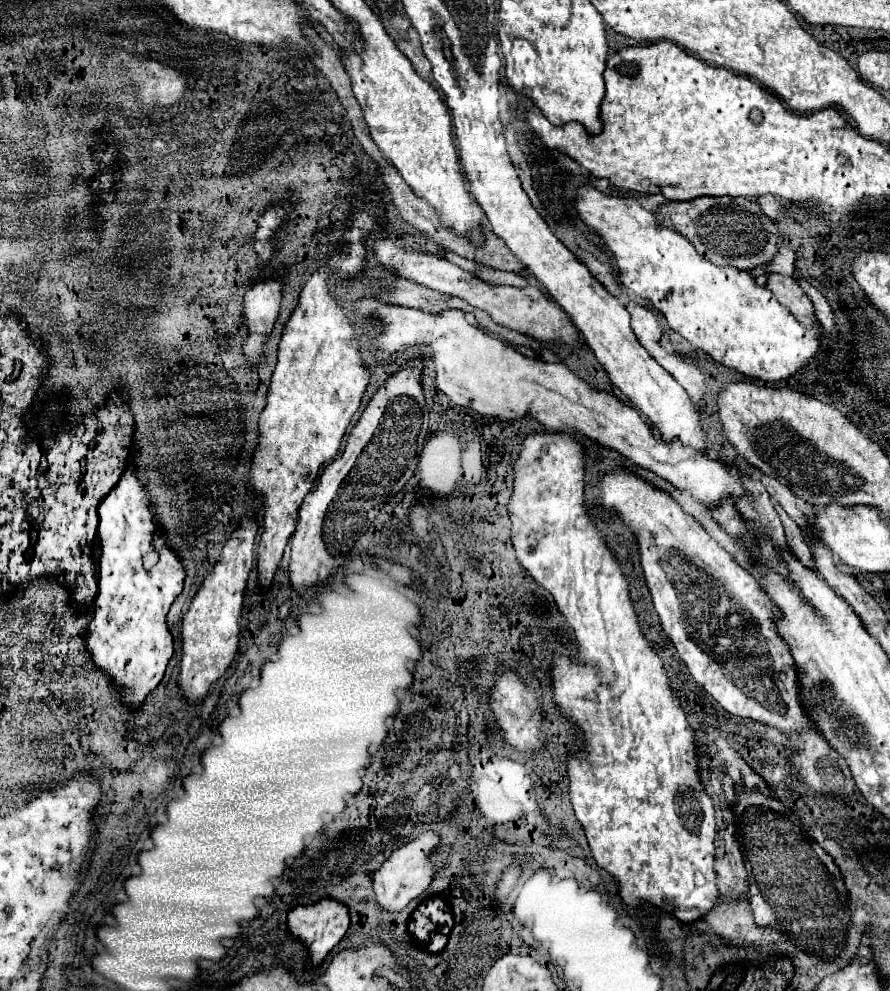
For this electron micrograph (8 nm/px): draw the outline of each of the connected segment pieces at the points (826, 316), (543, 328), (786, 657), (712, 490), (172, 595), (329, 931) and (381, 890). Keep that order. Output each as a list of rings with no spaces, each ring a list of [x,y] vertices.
[[[799,278],[797,284],[799,284],[801,290],[809,296],[809,300],[811,300],[811,304],[813,304],[813,308],[815,308],[815,312],[817,312],[821,324],[823,324],[823,328],[825,328],[825,330],[831,330],[831,328],[835,326],[835,316],[833,316],[829,304],[827,304],[827,300],[825,300],[809,282],[805,282],[805,280]]]
[[[373,240],[371,250],[377,256],[377,260],[381,260],[383,264],[389,264],[399,276],[419,282],[431,290],[437,290],[437,292],[443,292],[449,296],[459,296],[461,300],[469,302],[471,306],[485,310],[493,318],[493,322],[497,322],[501,326],[517,330],[525,336],[533,336],[541,342],[561,340],[565,344],[577,344],[577,330],[571,324],[569,316],[563,312],[563,308],[559,308],[543,292],[539,292],[537,286],[515,288],[515,286],[485,284],[477,276],[461,270],[459,266],[455,266],[443,258],[421,254],[415,250],[407,250],[405,246],[399,246],[395,240]]]
[[[607,474],[599,492],[603,504],[607,508],[611,504],[621,522],[635,528],[655,610],[691,676],[727,712],[783,732],[793,750],[791,762],[807,788],[833,796],[853,794],[853,778],[845,760],[813,728],[801,706],[797,666],[777,632],[775,618],[771,618],[775,608],[759,590],[753,574],[739,566],[667,492],[657,490],[641,476]]]
[[[361,300],[357,306],[363,312],[379,314],[385,322],[385,334],[377,340],[379,356],[405,352],[409,346],[413,352],[427,352],[433,358],[437,370],[435,386],[463,408],[471,408],[479,414],[499,420],[533,416],[553,432],[577,430],[587,438],[617,450],[643,470],[665,478],[679,490],[689,490],[705,506],[711,506],[725,496],[729,496],[733,502],[743,496],[743,486],[735,470],[727,470],[721,462],[715,462],[691,448],[683,448],[679,440],[671,444],[655,440],[651,428],[637,410],[629,408],[607,392],[593,390],[565,364],[547,364],[523,356],[507,342],[489,336],[477,326],[471,326],[461,310],[445,310],[443,314],[435,316],[413,308],[385,306],[377,300]]]
[[[129,464],[119,484],[103,498],[99,506],[99,594],[95,598],[93,618],[87,630],[87,652],[97,668],[105,670],[117,686],[121,686],[123,702],[139,708],[147,694],[163,680],[169,658],[173,656],[173,636],[167,628],[165,616],[173,600],[181,594],[185,582],[185,566],[181,556],[167,544],[163,530],[153,518],[153,506],[147,488],[137,478],[135,464]]]
[[[319,900],[319,904],[311,904],[307,908],[299,906],[289,912],[289,932],[295,934],[309,950],[309,964],[317,966],[323,958],[339,944],[339,940],[349,930],[349,908],[339,904],[337,900]]]
[[[421,832],[415,840],[403,844],[401,848],[397,848],[383,864],[381,868],[375,872],[373,876],[373,890],[377,896],[377,904],[389,912],[399,912],[403,910],[413,898],[421,896],[423,892],[427,892],[427,888],[431,886],[433,878],[437,876],[437,866],[433,866],[433,862],[429,860],[429,856],[439,848],[441,838],[437,836],[437,832]]]

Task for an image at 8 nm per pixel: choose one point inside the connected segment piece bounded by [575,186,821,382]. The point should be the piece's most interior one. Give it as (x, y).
(723, 311)

